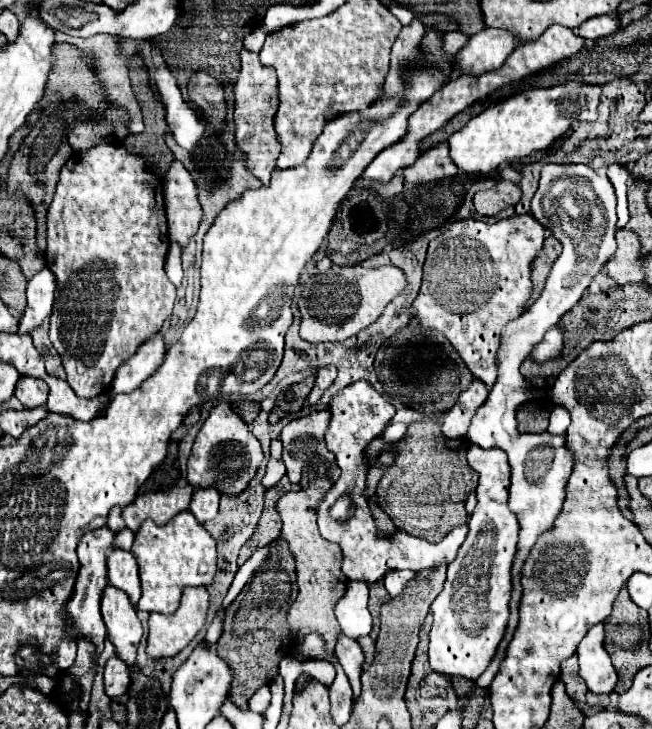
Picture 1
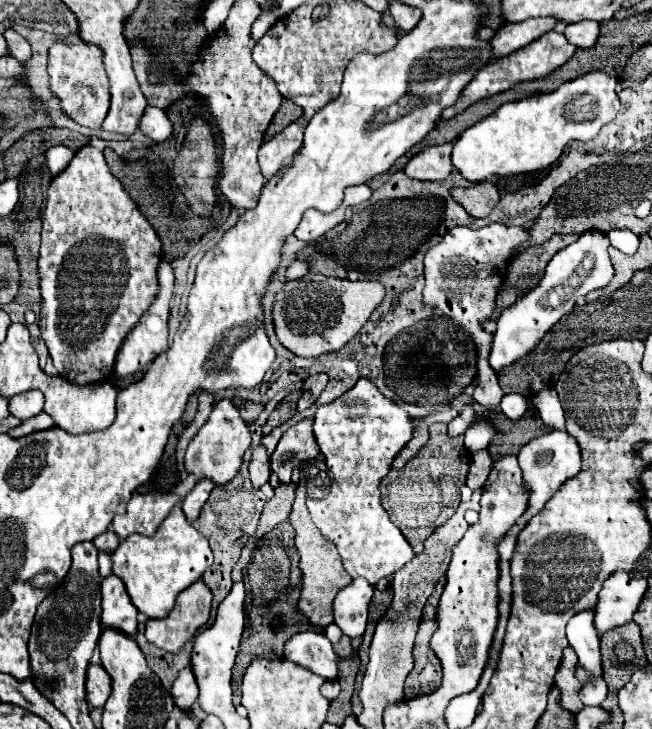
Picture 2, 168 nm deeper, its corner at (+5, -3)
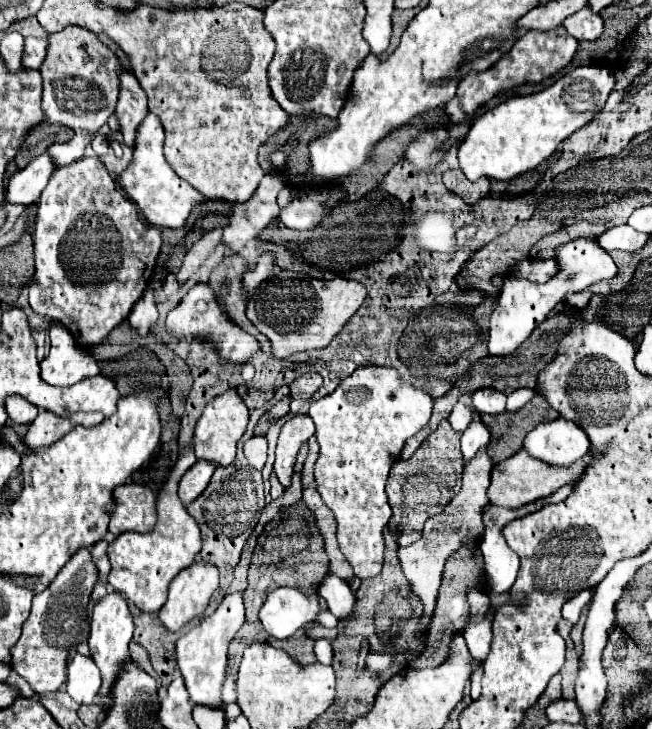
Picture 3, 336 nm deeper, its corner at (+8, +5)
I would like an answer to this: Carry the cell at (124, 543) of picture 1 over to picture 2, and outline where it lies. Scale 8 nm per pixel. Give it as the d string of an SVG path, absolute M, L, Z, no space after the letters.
M98 551L99 573L102 577L107 577L112 573L112 555L111 553Z

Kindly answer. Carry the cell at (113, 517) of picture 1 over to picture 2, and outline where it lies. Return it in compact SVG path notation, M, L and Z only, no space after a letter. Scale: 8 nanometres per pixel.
M106 531L106 533L102 533L100 537L94 539L96 549L98 551L104 551L104 553L114 553L116 547L118 547L118 543L120 541L118 541L118 535L114 531Z

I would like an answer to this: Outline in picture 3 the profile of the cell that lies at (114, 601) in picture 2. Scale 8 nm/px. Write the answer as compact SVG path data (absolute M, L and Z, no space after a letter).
M111 591L105 597L101 597L101 601L97 601L93 605L93 619L91 619L91 635L89 635L89 649L91 649L91 657L97 663L101 675L103 675L103 685L97 697L97 705L101 705L103 709L111 705L109 701L109 689L113 687L113 681L117 679L117 673L121 671L121 665L127 661L129 657L129 641L133 637L133 615L129 611L129 605L125 601L125 597L119 591Z

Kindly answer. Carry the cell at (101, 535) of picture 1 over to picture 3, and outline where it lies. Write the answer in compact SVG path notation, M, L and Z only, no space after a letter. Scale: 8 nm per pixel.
M81 547L57 573L55 581L33 597L31 615L25 621L21 639L11 653L11 665L35 693L57 693L65 685L71 653L77 653L77 647L89 639L89 603L97 575L97 567L91 559L91 547Z

